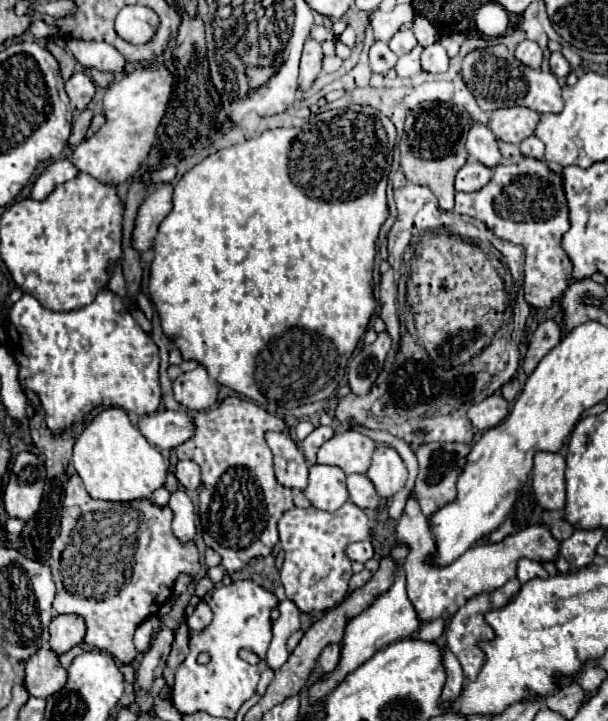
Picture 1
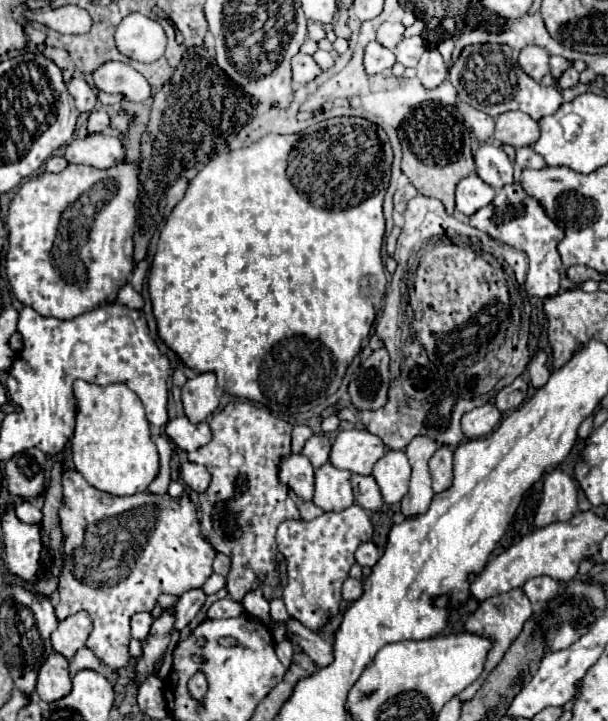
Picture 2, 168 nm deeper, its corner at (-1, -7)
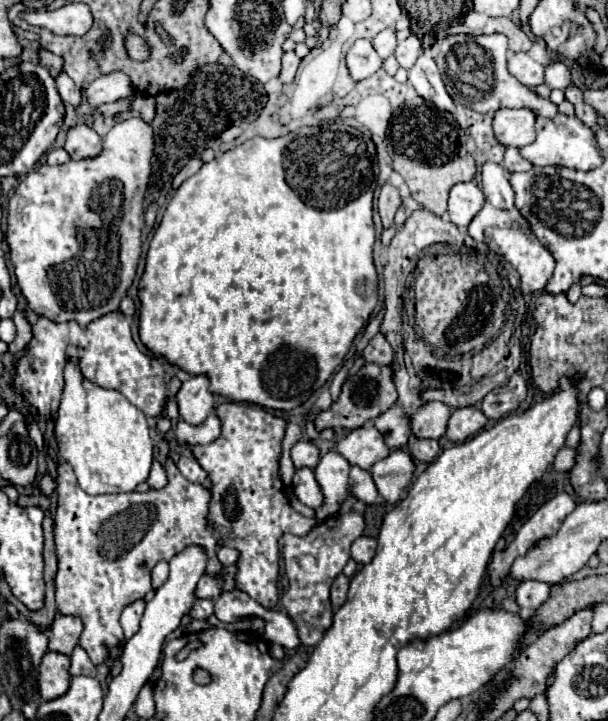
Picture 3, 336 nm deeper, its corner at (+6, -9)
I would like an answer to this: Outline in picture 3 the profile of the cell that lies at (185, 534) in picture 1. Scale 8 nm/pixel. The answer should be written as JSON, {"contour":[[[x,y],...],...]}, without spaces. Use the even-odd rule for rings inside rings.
{"contour":[[[158,462],[152,464],[152,472],[150,472],[150,478],[148,478],[148,484],[150,484],[152,488],[164,488],[164,486],[168,484],[166,472],[164,472],[164,468],[162,468]]]}

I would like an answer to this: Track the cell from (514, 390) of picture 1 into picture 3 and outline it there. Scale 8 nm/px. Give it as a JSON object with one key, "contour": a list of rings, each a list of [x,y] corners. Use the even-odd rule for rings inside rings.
{"contour":[[[516,372],[506,386],[500,386],[500,388],[494,388],[492,392],[488,392],[488,396],[484,396],[480,408],[490,420],[500,420],[506,414],[514,412],[524,400],[526,400],[526,382]]]}

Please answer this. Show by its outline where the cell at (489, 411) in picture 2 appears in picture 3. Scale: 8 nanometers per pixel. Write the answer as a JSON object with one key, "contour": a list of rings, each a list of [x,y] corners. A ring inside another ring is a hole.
{"contour":[[[478,406],[458,408],[452,412],[452,416],[448,420],[446,438],[452,442],[464,442],[466,438],[480,432],[486,426],[486,422],[488,422],[488,418],[482,414],[482,410]]]}

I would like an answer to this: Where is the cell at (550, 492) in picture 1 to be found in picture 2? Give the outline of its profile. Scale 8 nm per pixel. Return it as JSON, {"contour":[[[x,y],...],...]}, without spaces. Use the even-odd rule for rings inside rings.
{"contour":[[[553,470],[545,476],[543,500],[537,508],[533,526],[543,528],[551,522],[571,520],[577,514],[577,486],[561,470]]]}

